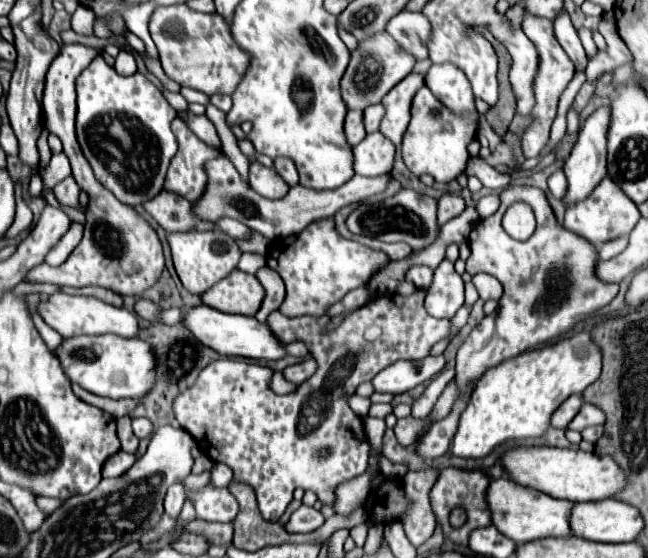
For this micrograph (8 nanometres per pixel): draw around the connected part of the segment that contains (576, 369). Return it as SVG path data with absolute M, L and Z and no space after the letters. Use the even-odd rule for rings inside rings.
M588 332L566 338L556 344L528 350L490 368L476 384L464 412L458 432L452 440L452 454L458 458L484 458L496 446L508 440L540 438L550 428L552 414L570 394L582 394L586 386L600 376L600 352Z

